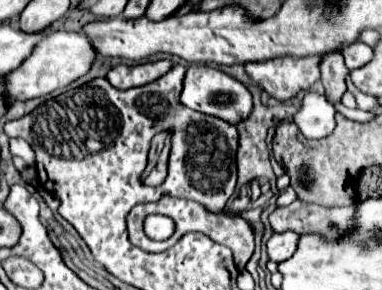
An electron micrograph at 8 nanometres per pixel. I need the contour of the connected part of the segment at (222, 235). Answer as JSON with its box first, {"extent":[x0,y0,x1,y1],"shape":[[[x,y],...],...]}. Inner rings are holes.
{"extent":[128,197,254,267],"shape":[[[162,197],[160,201],[156,203],[146,203],[146,205],[138,205],[134,207],[134,211],[130,211],[128,215],[128,233],[130,233],[130,241],[132,245],[144,249],[150,253],[160,253],[160,251],[166,251],[168,247],[172,247],[174,243],[178,243],[178,239],[190,231],[200,231],[204,235],[208,235],[212,241],[220,243],[220,245],[226,245],[232,249],[234,253],[234,263],[236,267],[244,267],[248,263],[248,259],[252,257],[252,251],[254,251],[254,231],[252,231],[252,225],[242,219],[240,215],[236,213],[226,213],[226,211],[208,211],[204,205],[196,203],[196,201],[186,201],[186,199],[178,199],[178,197]],[[150,213],[160,213],[160,215],[168,215],[174,219],[176,223],[176,233],[174,237],[170,237],[168,241],[162,241],[162,243],[156,243],[156,241],[150,241],[144,231],[142,231],[142,223],[146,219],[146,215]]]}

